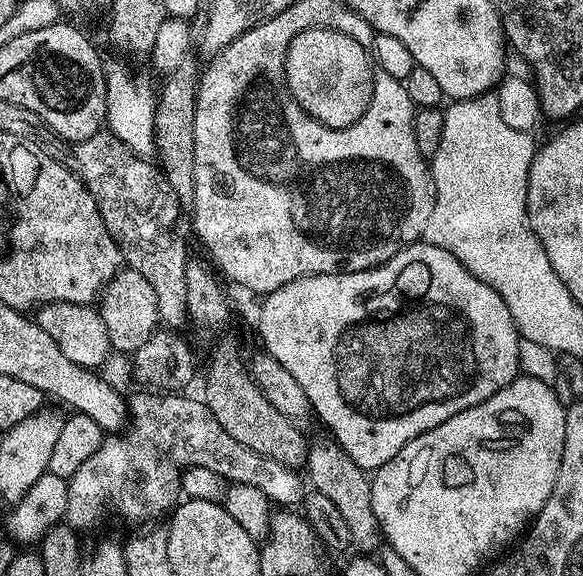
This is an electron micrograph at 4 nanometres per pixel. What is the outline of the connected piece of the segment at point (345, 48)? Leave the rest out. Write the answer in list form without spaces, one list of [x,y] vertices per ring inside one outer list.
[[[305,29],[293,35],[284,62],[285,84],[298,109],[332,130],[349,127],[365,114],[374,92],[373,62],[368,49],[334,29]]]

